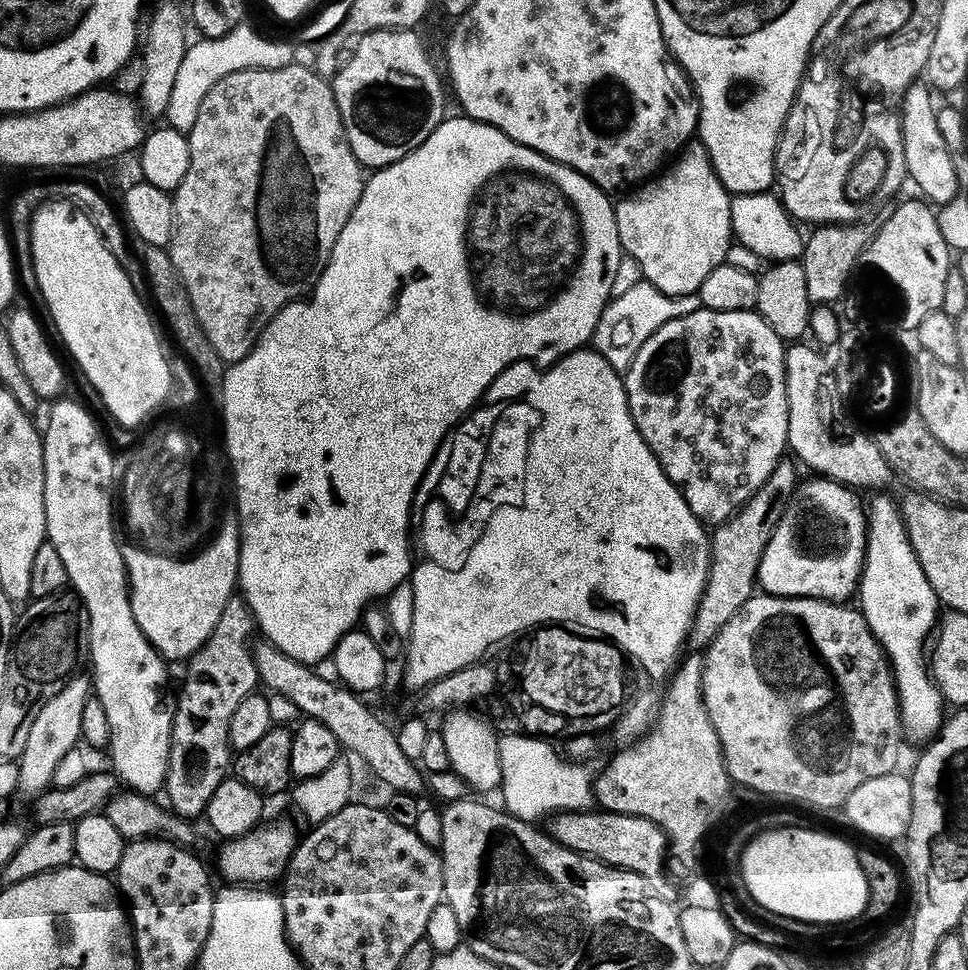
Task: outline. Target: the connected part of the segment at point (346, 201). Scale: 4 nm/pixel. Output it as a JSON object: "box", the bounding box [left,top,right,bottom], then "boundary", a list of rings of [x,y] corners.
{"box":[170,63,366,366],"boundary":[[[296,63],[281,68],[247,68],[226,74],[226,78],[219,80],[208,91],[206,98],[202,98],[198,106],[198,118],[194,118],[194,126],[186,135],[190,166],[186,166],[186,178],[182,178],[172,196],[174,222],[170,251],[174,266],[186,286],[186,294],[194,306],[194,314],[210,346],[214,346],[225,365],[231,366],[250,354],[262,330],[280,313],[281,308],[301,299],[320,279],[334,250],[334,242],[338,242],[338,234],[342,234],[346,222],[358,206],[366,172],[358,158],[354,158],[354,150],[350,150],[350,142],[344,137],[342,114],[338,110],[331,83],[325,77],[317,75],[313,69]]]}

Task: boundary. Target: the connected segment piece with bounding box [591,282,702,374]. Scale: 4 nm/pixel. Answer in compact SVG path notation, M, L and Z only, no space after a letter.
M641 282L631 290L626 290L626 294L618 294L609 299L598 318L596 329L592 332L591 343L595 351L606 358L606 362L610 362L614 371L623 374L628 371L638 350L642 350L642 342L646 342L650 334L657 332L667 320L685 316L700 307L699 295L667 296L654 285Z

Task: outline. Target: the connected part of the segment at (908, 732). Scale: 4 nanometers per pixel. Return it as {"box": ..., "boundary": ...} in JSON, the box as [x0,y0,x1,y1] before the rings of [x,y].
{"box":[858,494,946,742],"boundary":[[[876,494],[872,501],[867,501],[866,515],[868,517],[868,545],[864,555],[864,573],[860,575],[858,597],[859,611],[864,613],[866,622],[880,643],[880,648],[888,658],[892,677],[896,683],[896,693],[900,699],[900,727],[903,735],[912,740],[928,742],[940,731],[940,725],[946,719],[946,701],[938,686],[932,681],[932,673],[926,663],[926,645],[938,624],[942,605],[934,594],[934,586],[926,582],[926,574],[922,574],[922,566],[914,554],[914,546],[910,546],[908,531],[904,525],[902,508],[888,496]]]}

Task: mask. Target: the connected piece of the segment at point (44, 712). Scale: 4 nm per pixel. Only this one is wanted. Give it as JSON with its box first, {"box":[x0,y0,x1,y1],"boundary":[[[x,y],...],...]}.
{"box":[18,675,94,798],"boundary":[[[87,675],[71,676],[66,686],[62,686],[62,690],[54,694],[54,698],[46,702],[46,706],[42,706],[38,718],[34,718],[34,726],[30,726],[30,735],[26,737],[26,750],[22,750],[18,761],[20,765],[18,770],[19,791],[25,792],[28,798],[48,791],[58,762],[62,762],[62,758],[81,743],[82,709],[93,692],[94,685]]]}

